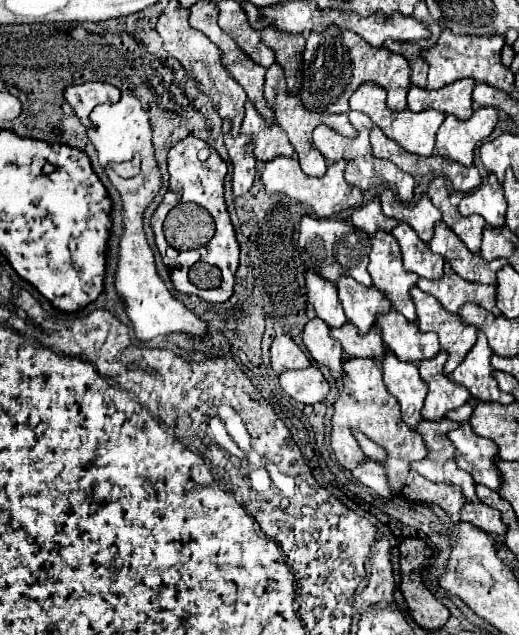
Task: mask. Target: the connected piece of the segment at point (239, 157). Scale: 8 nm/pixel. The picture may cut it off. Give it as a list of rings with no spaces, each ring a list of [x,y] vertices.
[[[226,120],[224,126],[224,142],[234,166],[234,174],[232,174],[232,186],[234,186],[234,196],[244,196],[252,184],[254,184],[254,176],[256,176],[256,158],[252,152],[246,152],[244,144],[248,142],[246,136],[238,134],[238,136],[230,136],[230,122]]]

